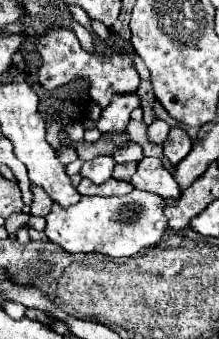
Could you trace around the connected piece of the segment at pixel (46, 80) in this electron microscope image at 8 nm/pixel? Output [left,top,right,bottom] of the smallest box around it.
[38,27,140,107]

